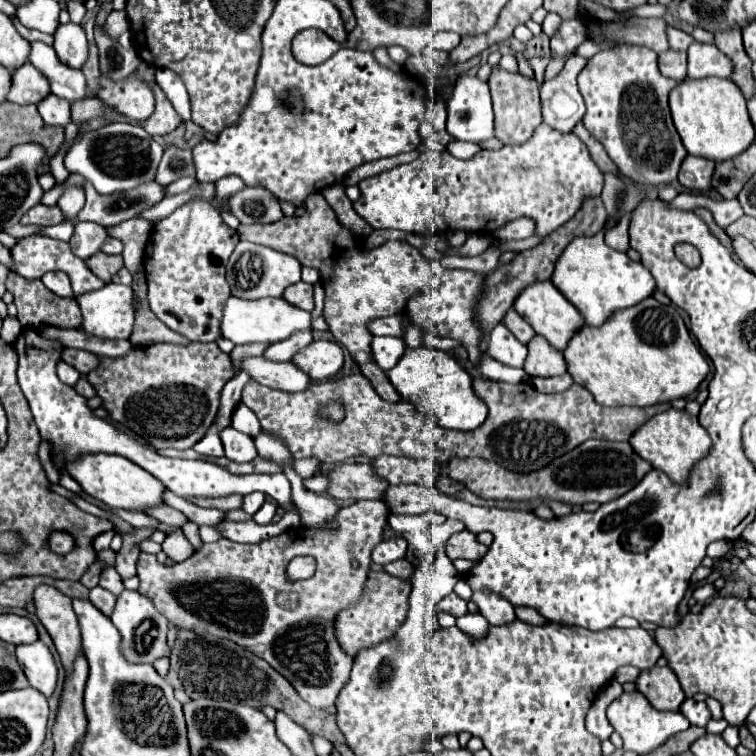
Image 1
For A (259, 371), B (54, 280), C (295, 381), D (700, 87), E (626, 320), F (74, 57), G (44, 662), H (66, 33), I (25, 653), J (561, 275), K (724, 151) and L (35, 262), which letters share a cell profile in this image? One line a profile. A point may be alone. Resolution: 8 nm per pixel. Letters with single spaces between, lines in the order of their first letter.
A C
B
D K
E
F H
G I
J
L

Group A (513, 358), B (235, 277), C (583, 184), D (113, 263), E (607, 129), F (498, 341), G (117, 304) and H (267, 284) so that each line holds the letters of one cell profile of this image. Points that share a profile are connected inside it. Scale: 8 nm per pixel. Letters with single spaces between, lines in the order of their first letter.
A F
B H
C
D
E
G

